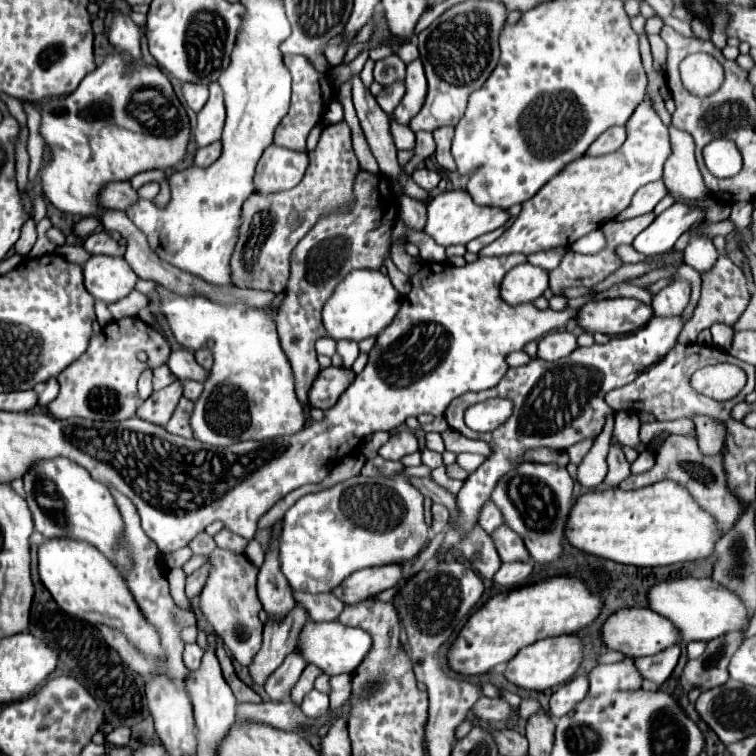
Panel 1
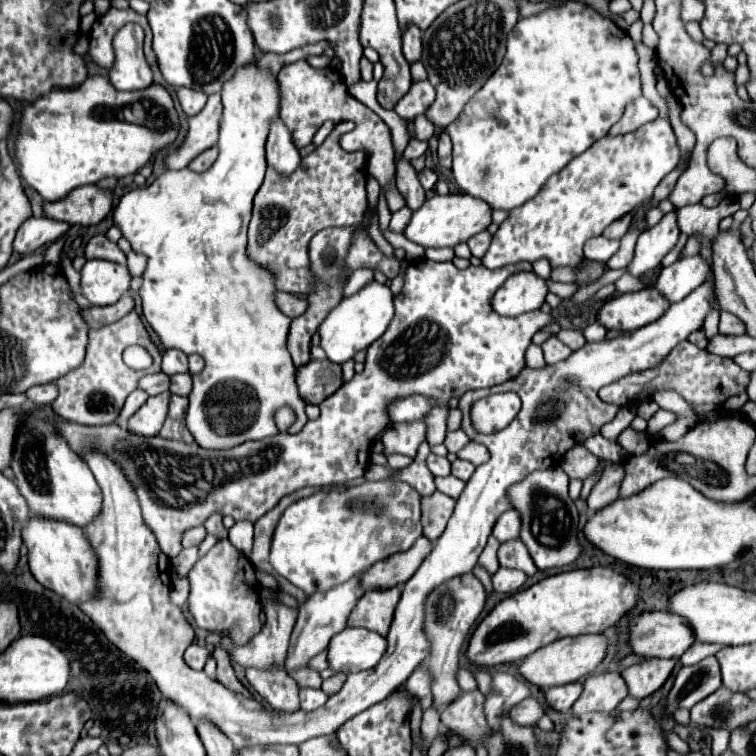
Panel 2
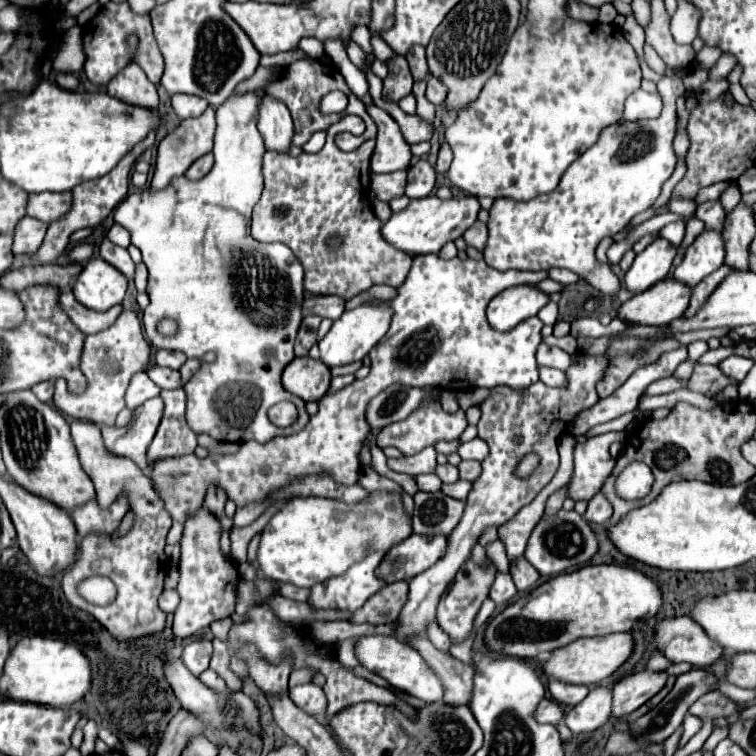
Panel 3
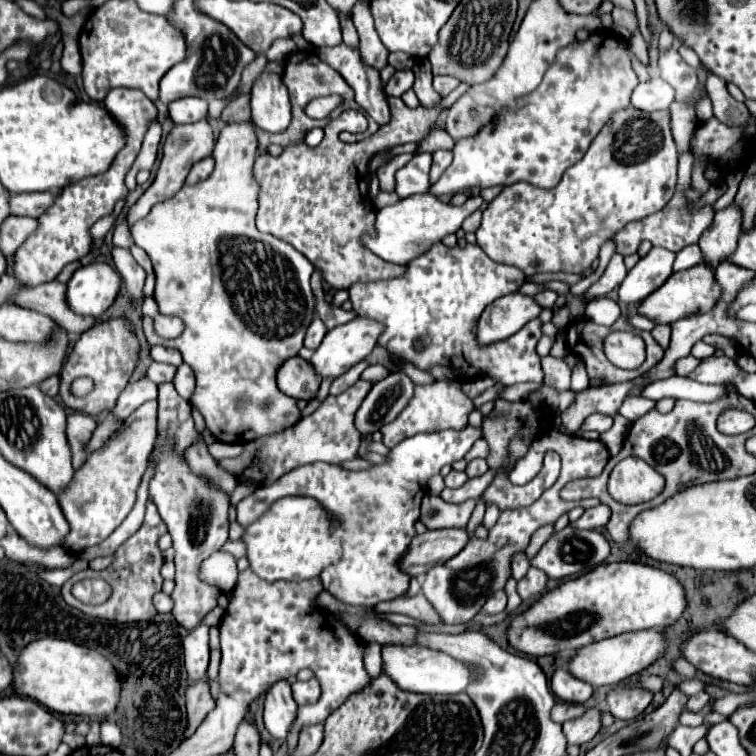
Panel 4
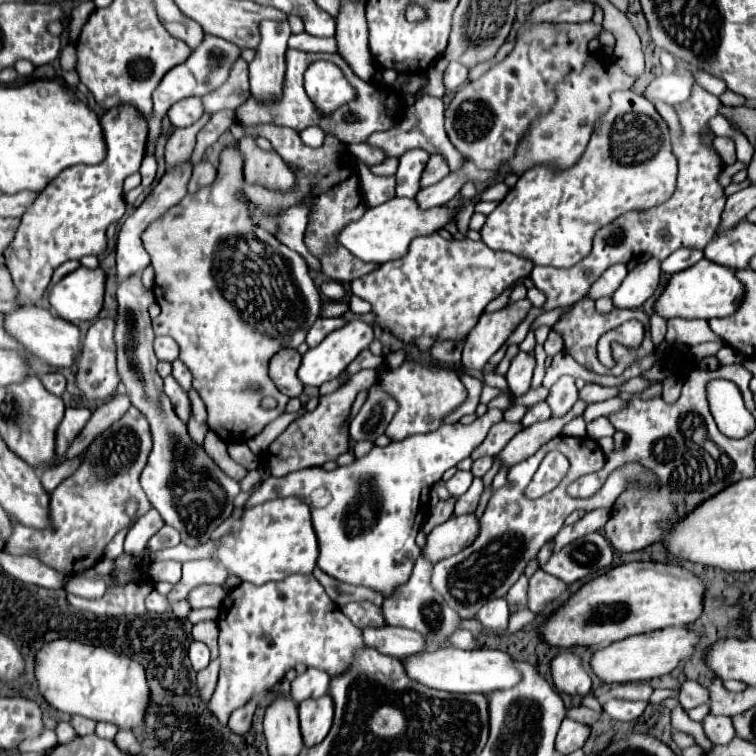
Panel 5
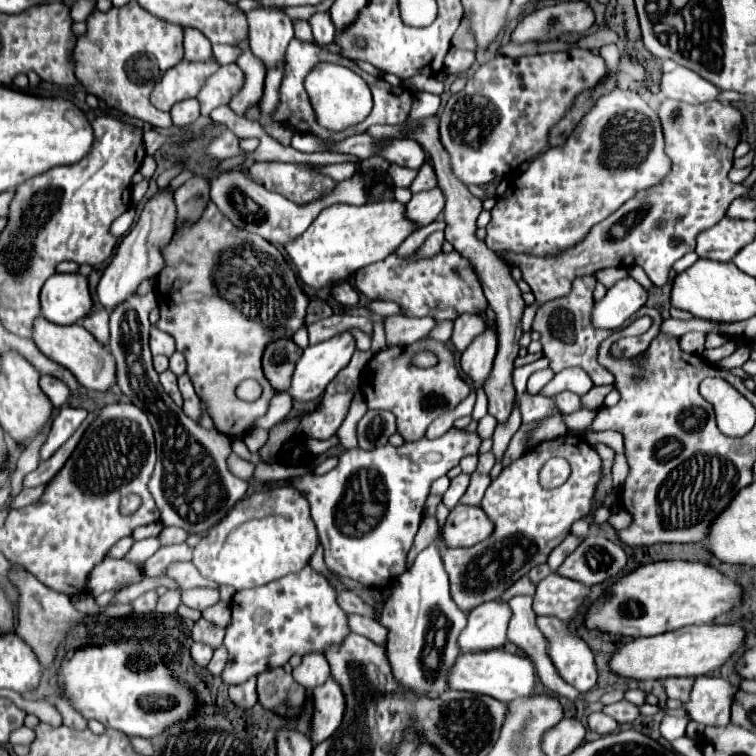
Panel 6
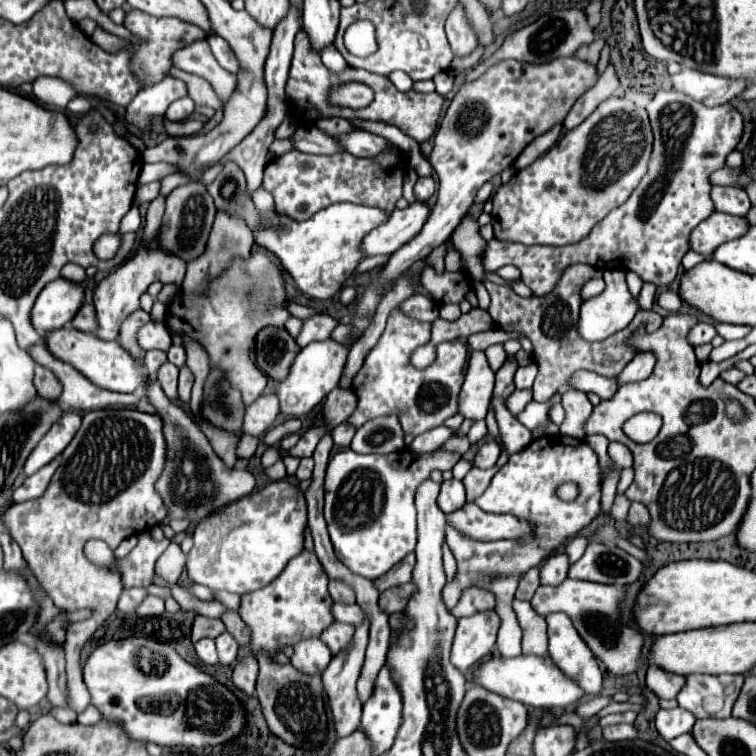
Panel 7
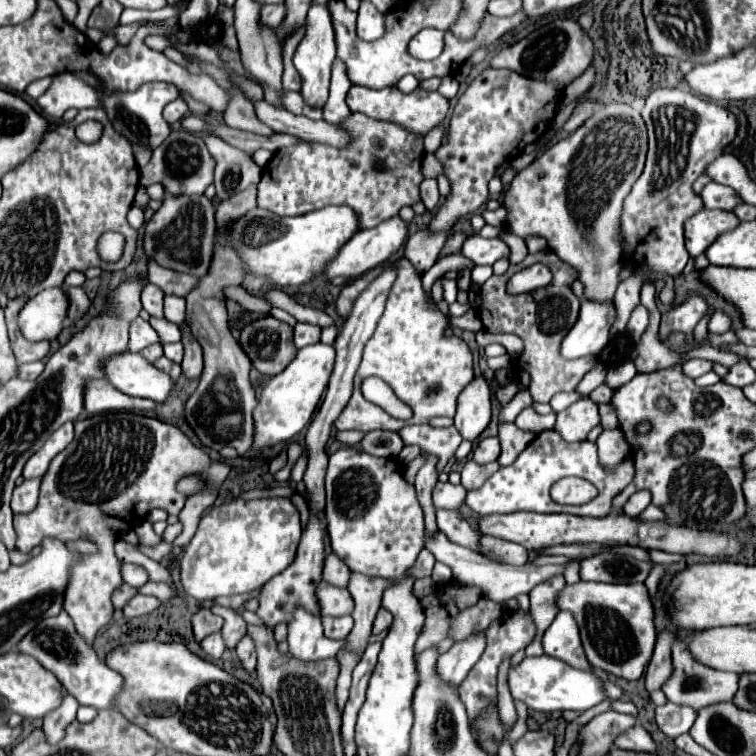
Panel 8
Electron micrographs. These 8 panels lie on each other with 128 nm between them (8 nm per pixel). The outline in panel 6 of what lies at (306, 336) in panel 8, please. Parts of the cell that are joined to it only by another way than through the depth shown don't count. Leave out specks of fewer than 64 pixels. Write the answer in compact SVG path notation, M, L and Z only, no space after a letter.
M334 314L330 318L318 320L314 324L308 324L308 336L310 336L310 344L318 344L324 342L344 330L350 328L358 328L362 332L366 332L368 336L372 336L372 322L364 316L350 316L350 314Z

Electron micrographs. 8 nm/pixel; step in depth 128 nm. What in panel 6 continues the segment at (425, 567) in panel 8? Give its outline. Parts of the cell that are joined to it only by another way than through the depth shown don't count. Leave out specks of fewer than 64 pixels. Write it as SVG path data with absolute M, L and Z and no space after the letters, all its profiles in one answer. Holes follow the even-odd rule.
M424 516L422 524L420 524L420 530L418 530L418 534L416 534L414 546L412 546L410 556L408 556L408 566L414 562L416 554L418 554L422 548L426 548L428 544L434 542L436 534L438 534L438 520L436 520L436 516ZM328 678L326 684L312 690L312 700L314 714L310 724L310 740L318 744L332 736L332 732L340 726L340 720L344 716L344 694L340 692L336 680Z

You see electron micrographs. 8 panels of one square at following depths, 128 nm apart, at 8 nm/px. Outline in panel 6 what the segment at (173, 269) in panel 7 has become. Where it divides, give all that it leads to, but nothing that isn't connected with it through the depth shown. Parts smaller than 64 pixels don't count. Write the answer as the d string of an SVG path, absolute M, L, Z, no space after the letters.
M160 188L146 202L146 206L144 206L138 222L132 226L132 230L120 240L112 262L104 270L104 276L98 284L98 298L106 310L112 310L112 308L116 308L116 304L124 302L124 298L128 298L144 278L160 272L160 268L164 266L160 248L164 248L172 240L174 232L176 232L174 192L166 192L164 188Z

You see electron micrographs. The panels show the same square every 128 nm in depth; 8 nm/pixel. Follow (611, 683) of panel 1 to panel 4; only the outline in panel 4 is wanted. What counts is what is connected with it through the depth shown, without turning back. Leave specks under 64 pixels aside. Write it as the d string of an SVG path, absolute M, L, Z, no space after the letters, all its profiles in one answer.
M590 706L590 708L586 708L586 712L582 716L564 722L562 726L564 726L564 734L568 738L568 744L578 744L580 746L580 744L592 740L602 726L600 720L602 720L600 708Z

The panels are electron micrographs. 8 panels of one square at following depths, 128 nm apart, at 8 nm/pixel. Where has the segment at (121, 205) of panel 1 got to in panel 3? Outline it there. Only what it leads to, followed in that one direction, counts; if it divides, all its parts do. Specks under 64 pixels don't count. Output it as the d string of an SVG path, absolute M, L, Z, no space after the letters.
M40 192L40 194L30 194L28 200L28 216L40 218L50 222L56 222L68 212L72 206L72 192L62 192L62 194L52 194L52 192Z

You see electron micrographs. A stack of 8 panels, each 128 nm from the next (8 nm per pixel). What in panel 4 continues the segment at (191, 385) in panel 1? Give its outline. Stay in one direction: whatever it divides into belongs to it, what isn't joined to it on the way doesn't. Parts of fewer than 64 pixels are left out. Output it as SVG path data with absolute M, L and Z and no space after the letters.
M152 362L146 370L146 378L150 378L156 384L164 384L164 382L172 382L176 374L176 368L170 364L160 364L160 362Z

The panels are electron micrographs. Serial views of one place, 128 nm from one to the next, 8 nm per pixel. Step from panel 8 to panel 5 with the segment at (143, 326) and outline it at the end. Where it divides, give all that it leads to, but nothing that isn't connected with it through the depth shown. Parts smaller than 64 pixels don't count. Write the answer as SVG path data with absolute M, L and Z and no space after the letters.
M158 336L154 340L154 352L156 352L158 360L174 362L178 358L178 344L168 336Z

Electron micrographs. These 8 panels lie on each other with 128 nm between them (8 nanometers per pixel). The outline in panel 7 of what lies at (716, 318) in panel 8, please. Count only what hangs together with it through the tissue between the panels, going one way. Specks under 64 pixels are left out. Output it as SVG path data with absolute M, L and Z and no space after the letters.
M700 322L700 324L694 324L692 326L692 332L688 334L688 344L690 346L702 346L702 344L706 344L706 342L710 342L712 338L716 336L716 330L714 330L714 326L712 324L706 324L706 322Z

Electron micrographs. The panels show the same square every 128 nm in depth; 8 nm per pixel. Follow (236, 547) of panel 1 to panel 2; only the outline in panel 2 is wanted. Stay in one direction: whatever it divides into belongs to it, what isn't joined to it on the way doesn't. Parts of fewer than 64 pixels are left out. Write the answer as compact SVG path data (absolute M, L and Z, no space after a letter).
M220 514L210 516L210 518L206 520L204 528L208 530L208 534L214 534L218 540L226 540L226 538L228 538L228 530L224 528L224 524L222 524L222 516L220 516Z

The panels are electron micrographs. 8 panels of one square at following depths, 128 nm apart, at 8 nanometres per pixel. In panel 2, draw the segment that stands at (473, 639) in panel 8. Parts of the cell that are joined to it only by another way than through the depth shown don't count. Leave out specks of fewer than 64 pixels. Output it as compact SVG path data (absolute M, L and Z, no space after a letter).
M500 568L494 576L492 576L492 586L496 592L504 592L504 594L514 594L522 588L522 584L526 582L526 574L520 570L510 570L510 568Z

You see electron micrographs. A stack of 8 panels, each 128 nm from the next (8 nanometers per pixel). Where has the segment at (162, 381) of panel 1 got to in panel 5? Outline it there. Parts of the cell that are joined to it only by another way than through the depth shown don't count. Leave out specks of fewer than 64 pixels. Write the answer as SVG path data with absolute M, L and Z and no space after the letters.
M116 394L116 396L112 396L112 400L100 404L100 406L94 410L94 414L92 414L90 422L86 424L86 428L84 428L84 430L80 432L80 436L74 440L72 448L68 448L66 458L74 458L74 456L78 456L84 448L88 448L88 446L92 444L92 440L98 438L104 430L108 430L116 420L120 420L130 406L132 406L132 404L130 404L128 394Z

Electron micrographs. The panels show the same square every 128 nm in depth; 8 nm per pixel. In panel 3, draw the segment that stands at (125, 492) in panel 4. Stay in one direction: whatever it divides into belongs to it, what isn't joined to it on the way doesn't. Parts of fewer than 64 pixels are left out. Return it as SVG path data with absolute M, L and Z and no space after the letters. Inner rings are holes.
M156 396L152 400L146 400L140 410L134 410L134 418L126 428L102 428L106 448L118 456L134 460L140 468L144 468L146 450L162 420L162 410L164 402ZM126 498L116 500L106 510L102 510L98 506L98 502L92 500L92 502L86 502L86 504L78 506L76 510L72 510L70 516L72 516L72 520L78 528L78 536L84 538L92 530L94 532L108 532L108 534L114 532L120 526L126 510L128 510L128 500Z

